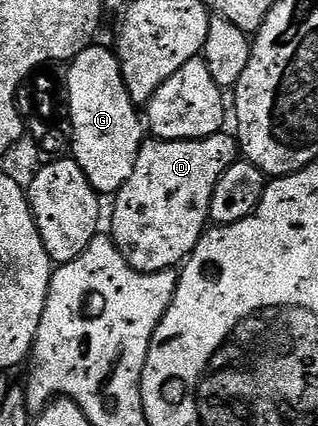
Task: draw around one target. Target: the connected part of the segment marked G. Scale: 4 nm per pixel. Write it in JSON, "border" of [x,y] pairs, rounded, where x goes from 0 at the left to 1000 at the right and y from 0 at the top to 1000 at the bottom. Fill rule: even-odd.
{"border":[[[296,99],[280,106],[280,110],[264,113],[264,117],[233,136],[233,141],[214,143],[211,167],[204,174],[204,221],[217,239],[217,261],[211,265],[211,291],[230,298],[230,310],[223,308],[223,366],[226,373],[239,376],[242,387],[261,399],[261,408],[274,408],[274,418],[286,427],[286,437],[311,455],[365,455],[374,444],[387,437],[387,427],[399,427],[399,418],[412,418],[412,399],[425,399],[425,371],[437,362],[443,340],[450,336],[450,317],[443,319],[443,300],[450,310],[450,282],[431,275],[431,263],[437,263],[434,246],[418,242],[412,221],[399,221],[399,202],[393,197],[393,185],[381,171],[381,148],[368,141],[365,120],[352,110],[327,113],[314,99]]]}

